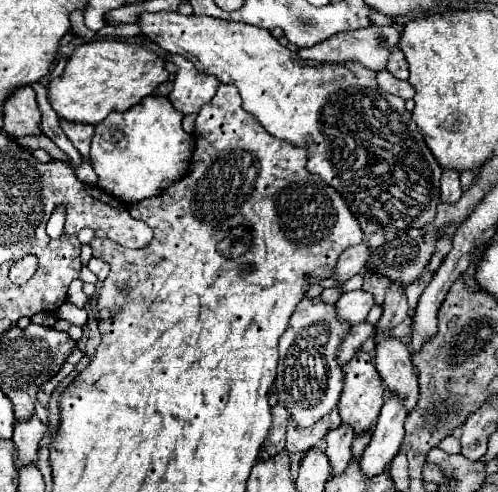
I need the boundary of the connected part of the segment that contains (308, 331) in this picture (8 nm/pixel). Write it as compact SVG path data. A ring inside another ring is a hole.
M304 298L296 306L296 312L292 314L290 324L278 344L280 360L276 376L276 394L280 404L284 404L290 412L292 422L296 422L300 428L308 428L314 422L326 418L332 408L338 406L344 372L336 352L348 332L350 326L342 326L334 318L334 306L328 306L318 298Z

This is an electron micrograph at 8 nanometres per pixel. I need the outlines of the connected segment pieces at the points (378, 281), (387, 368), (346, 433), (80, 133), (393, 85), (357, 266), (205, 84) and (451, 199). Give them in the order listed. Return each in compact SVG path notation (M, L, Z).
M366 274L364 276L364 284L362 284L362 290L374 294L374 300L376 300L376 306L382 306L384 304L384 296L390 288L390 280L388 278L378 278L374 274Z
M386 338L376 344L374 364L390 394L402 398L404 408L410 414L418 404L418 376L408 348L396 338Z
M346 424L328 432L326 456L330 460L332 474L342 474L348 468L348 464L352 460L352 452L350 452L352 440L354 440L354 432L350 432L350 426L346 426Z
M60 120L60 126L66 132L66 136L72 140L72 144L78 148L82 158L88 158L94 126L92 124L76 124L76 122L72 124L72 122L62 122L62 120Z
M388 70L378 72L378 84L380 84L382 90L386 90L386 92L390 92L390 94L396 94L396 96L400 96L400 98L404 98L404 100L408 100L408 98L414 96L414 88L410 86L410 82L394 78Z
M366 242L342 252L340 258L338 258L338 264L334 268L334 276L332 278L338 280L338 282L346 282L348 278L352 278L354 274L358 274L362 270L362 266L366 264L368 256L370 256L370 252L368 252Z
M166 54L166 58L176 64L176 80L174 88L170 92L170 102L174 104L176 110L182 114L192 114L198 112L204 104L212 100L212 96L218 90L218 78L202 74L194 68L194 64L182 56Z
M444 170L440 192L442 192L442 202L446 202L446 204L454 204L460 200L462 188L460 188L460 178L454 170Z

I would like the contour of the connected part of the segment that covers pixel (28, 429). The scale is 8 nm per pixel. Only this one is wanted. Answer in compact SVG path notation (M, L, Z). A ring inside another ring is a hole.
M38 416L30 422L16 422L14 426L14 466L24 468L38 460L40 440L46 436L48 428L38 420Z

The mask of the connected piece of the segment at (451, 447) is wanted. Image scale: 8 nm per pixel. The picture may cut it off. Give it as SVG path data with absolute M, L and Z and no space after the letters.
M448 436L438 444L438 448L448 452L448 454L458 454L460 452L460 440L456 436Z

